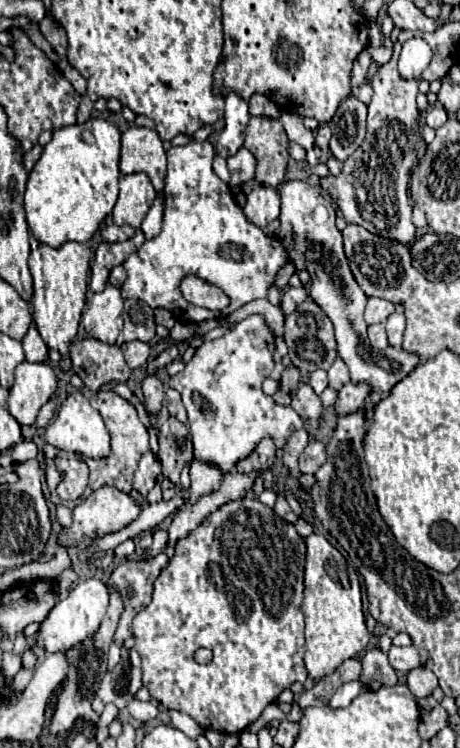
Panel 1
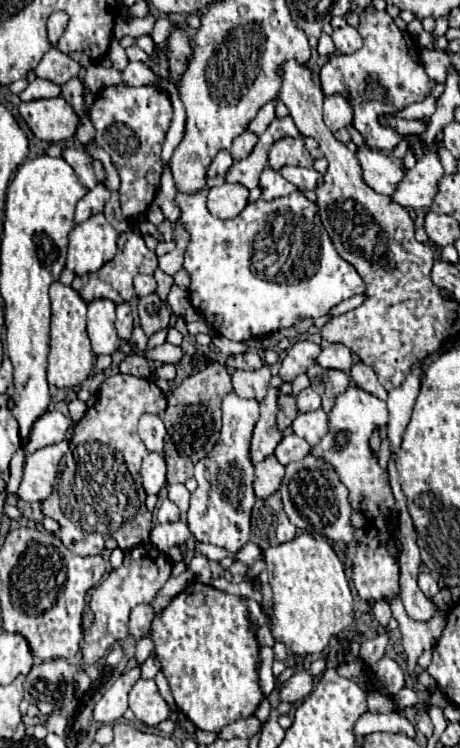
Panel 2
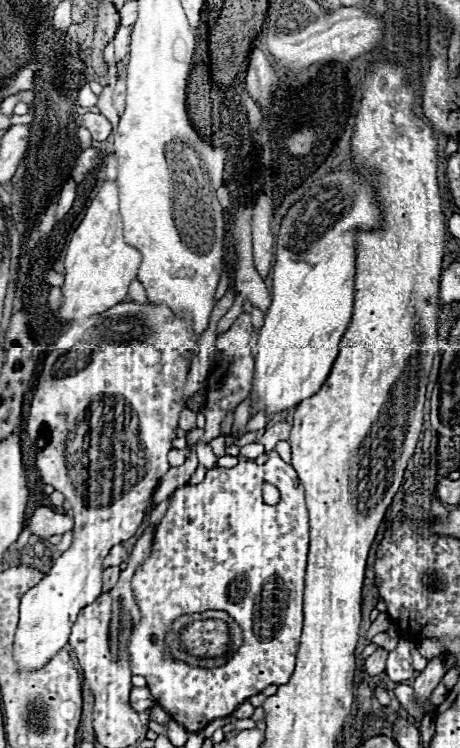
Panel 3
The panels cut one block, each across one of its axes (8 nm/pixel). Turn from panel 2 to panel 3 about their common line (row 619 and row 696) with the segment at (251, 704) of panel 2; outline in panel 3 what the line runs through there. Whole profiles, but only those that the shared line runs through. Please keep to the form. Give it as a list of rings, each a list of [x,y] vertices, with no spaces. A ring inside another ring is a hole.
[[[276,452],[262,466],[254,462],[240,462],[234,468],[210,468],[206,478],[196,486],[182,486],[160,520],[150,558],[138,568],[132,578],[136,602],[142,610],[142,620],[134,626],[130,636],[130,668],[134,674],[144,676],[156,702],[188,732],[202,730],[214,718],[230,716],[244,700],[260,694],[270,684],[286,684],[294,672],[300,632],[302,632],[302,590],[308,552],[308,510],[304,504],[304,488],[290,464],[284,464]],[[262,482],[276,486],[282,494],[276,506],[262,502]],[[266,582],[266,618],[258,618],[262,586]],[[224,610],[244,630],[244,646],[220,668],[190,668],[182,662],[164,658],[164,632],[166,624],[182,614]]]

